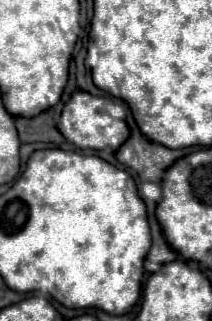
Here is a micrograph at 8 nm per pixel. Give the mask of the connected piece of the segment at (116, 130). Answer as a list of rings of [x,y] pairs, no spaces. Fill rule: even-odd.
[[[74,91],[62,109],[58,131],[78,149],[116,149],[130,136],[130,128],[126,123],[127,113],[124,105],[114,99],[97,97],[86,91]]]

